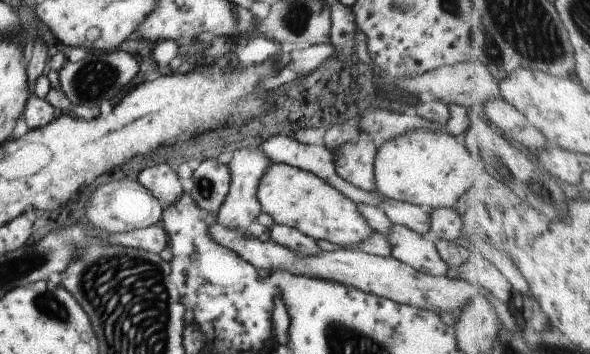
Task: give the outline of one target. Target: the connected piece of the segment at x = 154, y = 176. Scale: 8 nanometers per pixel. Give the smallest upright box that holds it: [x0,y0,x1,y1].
[136,164,187,206]

